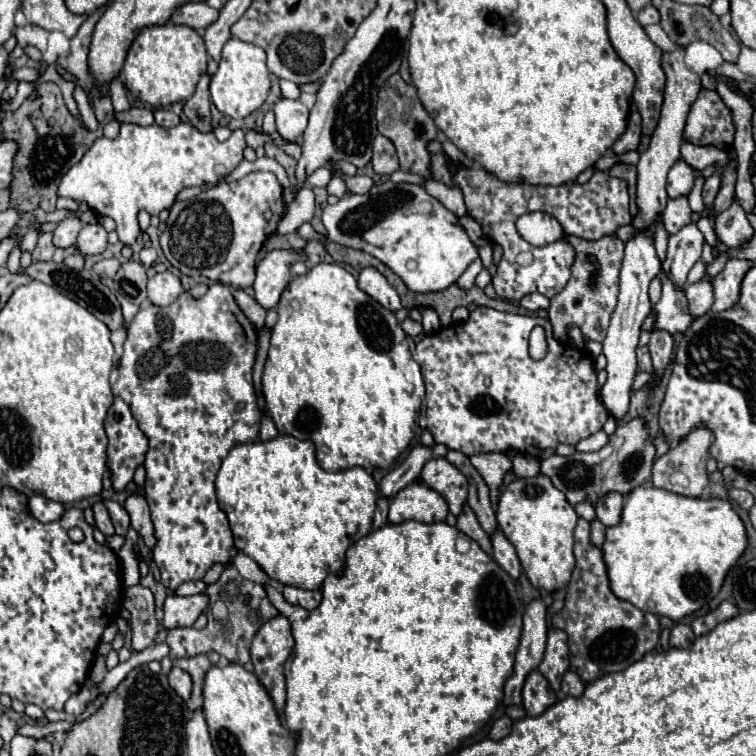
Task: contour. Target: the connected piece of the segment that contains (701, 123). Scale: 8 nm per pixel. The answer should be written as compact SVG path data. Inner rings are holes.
M702 89L690 107L684 139L694 145L716 145L726 149L734 141L732 113L716 91Z

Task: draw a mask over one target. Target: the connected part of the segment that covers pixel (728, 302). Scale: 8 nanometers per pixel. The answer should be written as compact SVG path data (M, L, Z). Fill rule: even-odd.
M732 257L726 267L714 277L714 305L712 311L726 311L736 305L740 297L740 283L744 275L750 271L754 261Z

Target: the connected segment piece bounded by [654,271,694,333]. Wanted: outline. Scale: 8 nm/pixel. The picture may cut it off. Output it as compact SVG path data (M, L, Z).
M660 271L658 279L662 281L662 299L658 301L658 305L654 305L658 313L656 329L664 329L668 333L686 331L694 319L688 311L688 299L684 295L684 289L678 289L664 271Z

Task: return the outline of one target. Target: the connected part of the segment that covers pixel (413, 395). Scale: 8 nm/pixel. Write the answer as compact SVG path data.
M320 263L314 269L310 269L302 277L294 277L290 285L284 289L282 299L278 303L278 323L272 329L272 341L270 341L270 351L264 367L264 377L262 377L262 391L266 399L268 413L272 421L276 423L276 429L280 433L292 435L296 439L310 439L316 445L316 459L324 471L342 471L350 467L364 467L364 469L386 469L390 467L396 457L410 445L414 437L414 423L418 417L420 403L424 399L424 379L420 373L420 365L412 359L406 333L402 331L400 323L396 321L394 313L386 307L382 307L378 301L368 297L364 291L358 289L356 279L338 263Z

